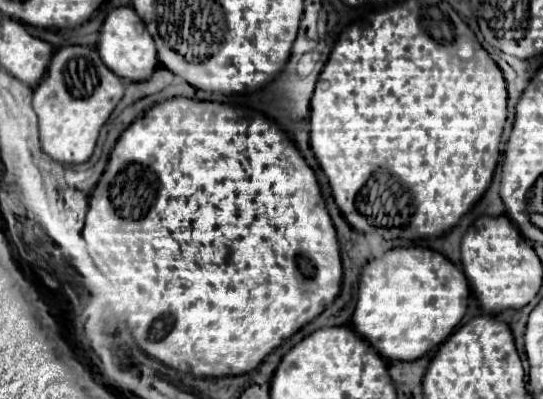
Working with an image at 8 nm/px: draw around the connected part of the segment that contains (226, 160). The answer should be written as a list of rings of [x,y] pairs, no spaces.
[[[174,97],[174,99],[168,99],[168,101],[162,101],[162,103],[154,105],[150,111],[144,113],[144,117],[136,119],[136,121],[134,121],[134,123],[132,123],[132,125],[130,125],[130,127],[120,135],[116,147],[112,149],[110,161],[124,161],[124,163],[132,163],[132,165],[134,165],[134,163],[140,163],[140,167],[144,169],[144,173],[150,173],[150,175],[148,175],[148,189],[150,189],[150,191],[156,189],[154,203],[150,205],[150,211],[148,211],[142,219],[122,219],[122,217],[118,217],[116,211],[114,211],[114,207],[112,207],[112,203],[110,203],[108,189],[110,189],[110,183],[114,181],[114,171],[120,171],[120,169],[116,167],[116,169],[104,171],[102,179],[98,181],[96,189],[94,189],[92,195],[90,195],[90,209],[88,209],[88,215],[86,215],[86,225],[84,225],[82,237],[84,237],[84,241],[86,241],[88,255],[92,257],[94,265],[96,265],[100,271],[112,271],[120,281],[126,283],[126,291],[132,293],[132,313],[134,313],[134,315],[132,315],[132,335],[134,335],[138,347],[140,347],[144,353],[148,353],[150,357],[162,361],[164,365],[168,365],[168,367],[172,367],[172,369],[176,369],[176,371],[192,373],[194,377],[242,375],[242,373],[248,373],[248,371],[256,369],[256,367],[262,363],[262,359],[264,359],[272,349],[276,349],[278,345],[282,345],[282,343],[284,343],[292,333],[296,333],[300,327],[304,327],[304,325],[310,323],[314,317],[318,317],[318,315],[324,311],[324,307],[330,303],[330,297],[332,297],[332,301],[334,301],[334,297],[338,295],[338,291],[340,291],[340,281],[342,281],[342,263],[340,263],[340,251],[338,251],[338,241],[336,241],[336,229],[334,229],[332,219],[330,219],[330,215],[328,215],[328,211],[326,211],[326,205],[324,205],[324,199],[322,199],[322,195],[320,195],[320,187],[318,187],[318,181],[316,181],[314,171],[306,165],[306,161],[304,161],[304,157],[300,155],[300,151],[298,151],[298,149],[294,147],[294,143],[286,137],[286,133],[278,129],[276,123],[272,123],[272,121],[263,117],[256,117],[252,121],[246,121],[244,117],[238,115],[238,111],[236,111],[234,107],[230,107],[230,105],[226,105],[226,103],[210,103],[210,101],[198,101],[198,99],[186,99],[186,97]]]

